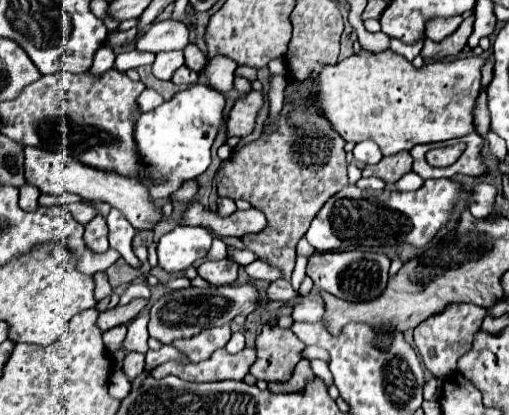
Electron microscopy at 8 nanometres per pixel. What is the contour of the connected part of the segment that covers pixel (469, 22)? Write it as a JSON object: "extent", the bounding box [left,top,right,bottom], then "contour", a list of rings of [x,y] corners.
{"extent":[421,17,473,61],"contour":[[[473,17],[465,19],[461,23],[461,27],[457,29],[457,33],[449,35],[441,43],[433,43],[431,39],[425,39],[423,49],[421,49],[421,57],[423,59],[435,59],[435,61],[437,59],[447,59],[447,57],[457,57],[463,51],[463,47],[467,45],[467,39],[469,39],[471,31],[473,31]]]}

